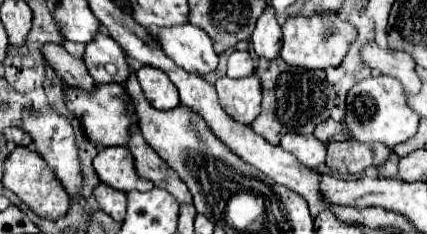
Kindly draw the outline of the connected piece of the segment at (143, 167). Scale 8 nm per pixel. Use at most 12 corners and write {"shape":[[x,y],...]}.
{"shape":[[139,129],[127,147],[139,177],[191,203],[187,185],[151,151]]}

